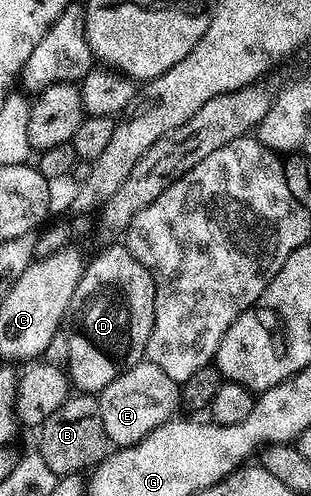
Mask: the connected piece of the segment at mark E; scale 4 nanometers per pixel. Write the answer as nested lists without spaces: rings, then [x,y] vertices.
[[[140,362],[127,368],[97,399],[101,406],[101,422],[105,422],[105,434],[109,434],[112,445],[126,446],[141,442],[150,432],[157,430],[165,421],[176,415],[175,407],[180,407],[180,385],[175,383],[165,370],[149,362]]]

